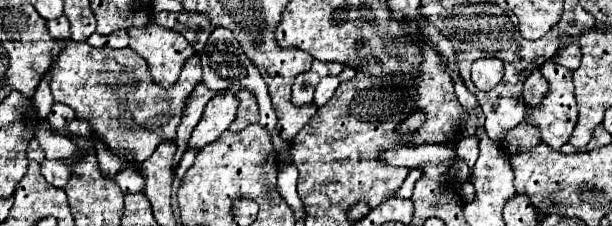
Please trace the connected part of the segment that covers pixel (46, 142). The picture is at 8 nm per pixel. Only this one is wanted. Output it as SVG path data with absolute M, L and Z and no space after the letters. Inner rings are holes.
M37 127L35 139L39 141L41 149L45 151L49 160L65 161L65 159L77 157L77 145L71 143L71 139L65 135L55 135L43 127Z

